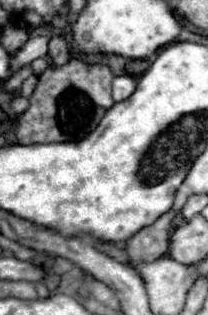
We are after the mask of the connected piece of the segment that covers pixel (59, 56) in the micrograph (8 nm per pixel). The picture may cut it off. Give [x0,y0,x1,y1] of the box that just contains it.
[48,37,70,67]

